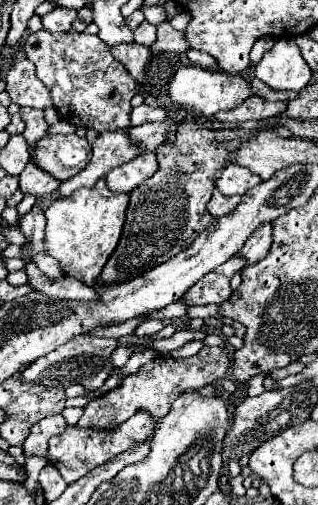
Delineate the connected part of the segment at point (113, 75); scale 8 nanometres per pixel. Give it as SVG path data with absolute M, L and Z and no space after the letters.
M40 30L26 38L24 52L36 64L36 76L52 92L62 120L96 132L130 128L130 90L136 90L136 82L98 36Z

